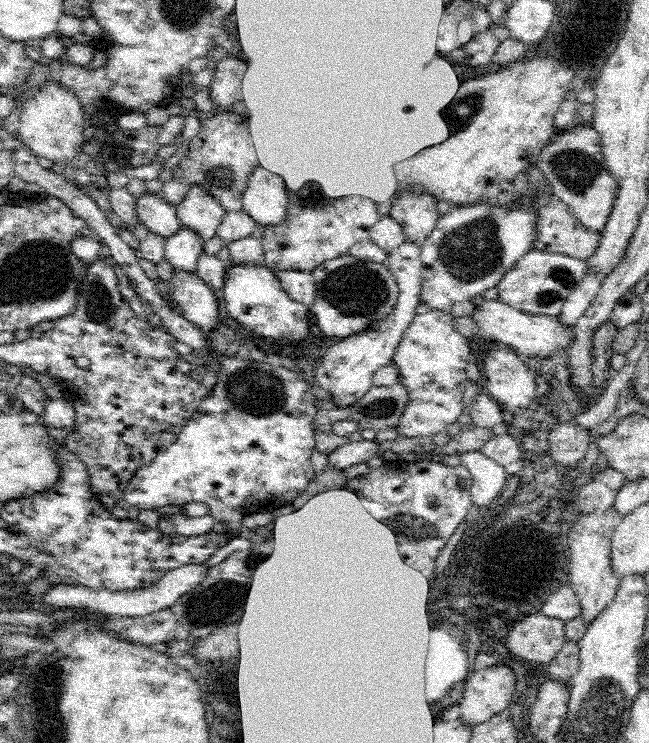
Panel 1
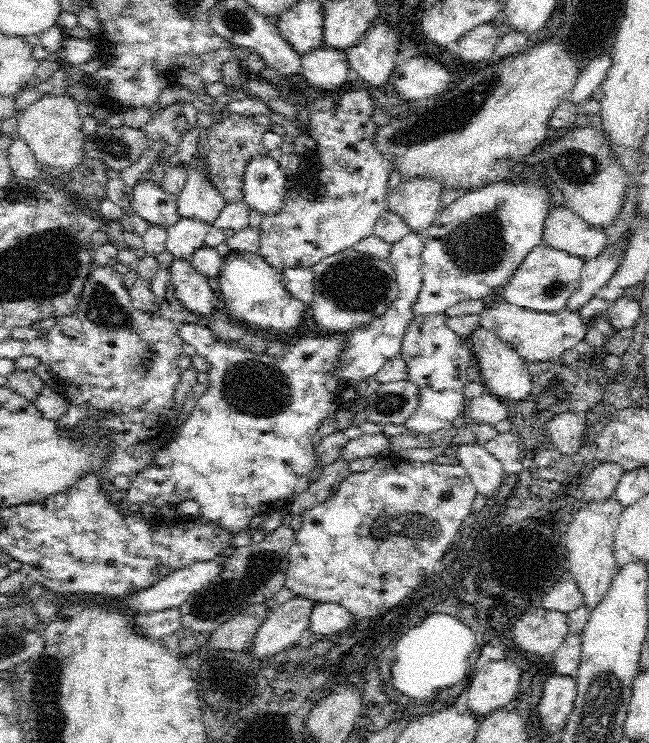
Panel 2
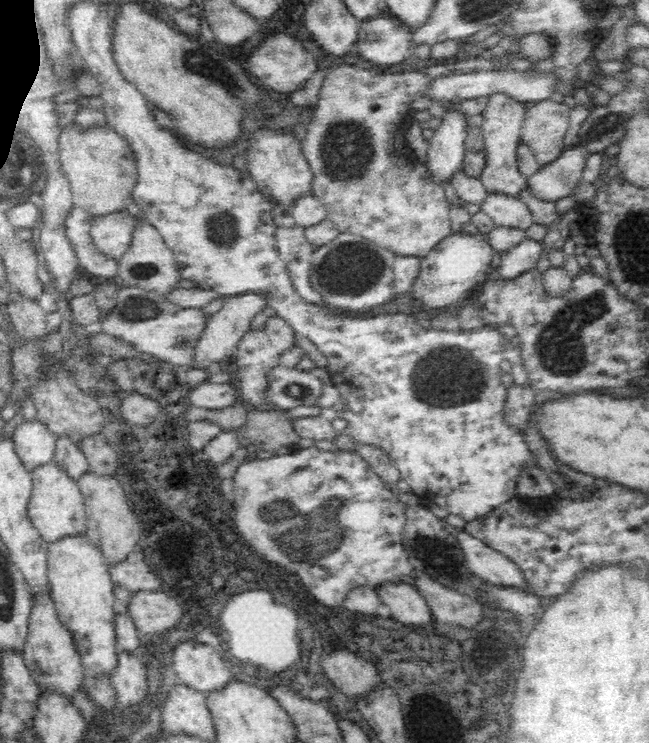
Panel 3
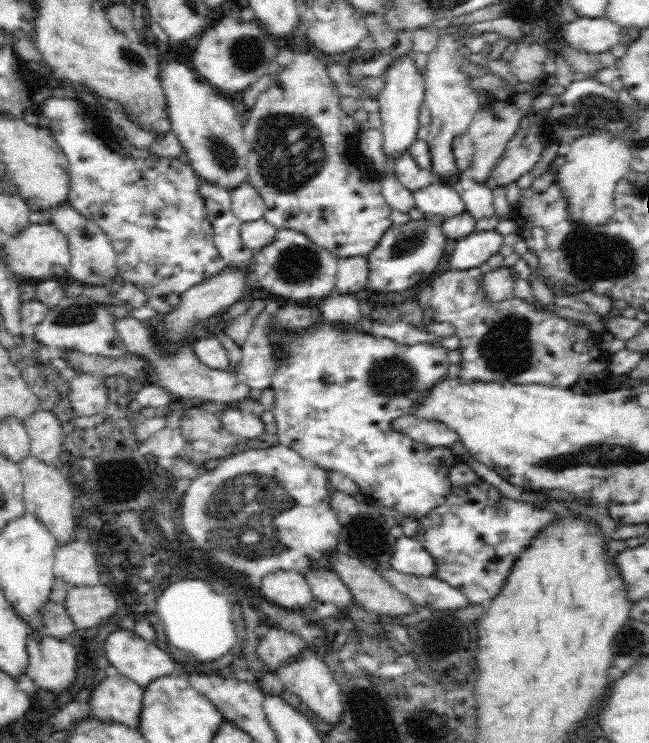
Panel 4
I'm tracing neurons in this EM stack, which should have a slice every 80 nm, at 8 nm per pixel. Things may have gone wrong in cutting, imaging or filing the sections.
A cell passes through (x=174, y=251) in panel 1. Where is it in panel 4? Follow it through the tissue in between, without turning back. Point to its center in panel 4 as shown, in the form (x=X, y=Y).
(x=441, y=199)

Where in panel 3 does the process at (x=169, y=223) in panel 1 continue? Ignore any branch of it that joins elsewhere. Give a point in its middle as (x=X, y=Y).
(x=555, y=181)

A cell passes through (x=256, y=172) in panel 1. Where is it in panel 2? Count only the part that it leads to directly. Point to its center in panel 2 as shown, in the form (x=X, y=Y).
(x=263, y=184)

